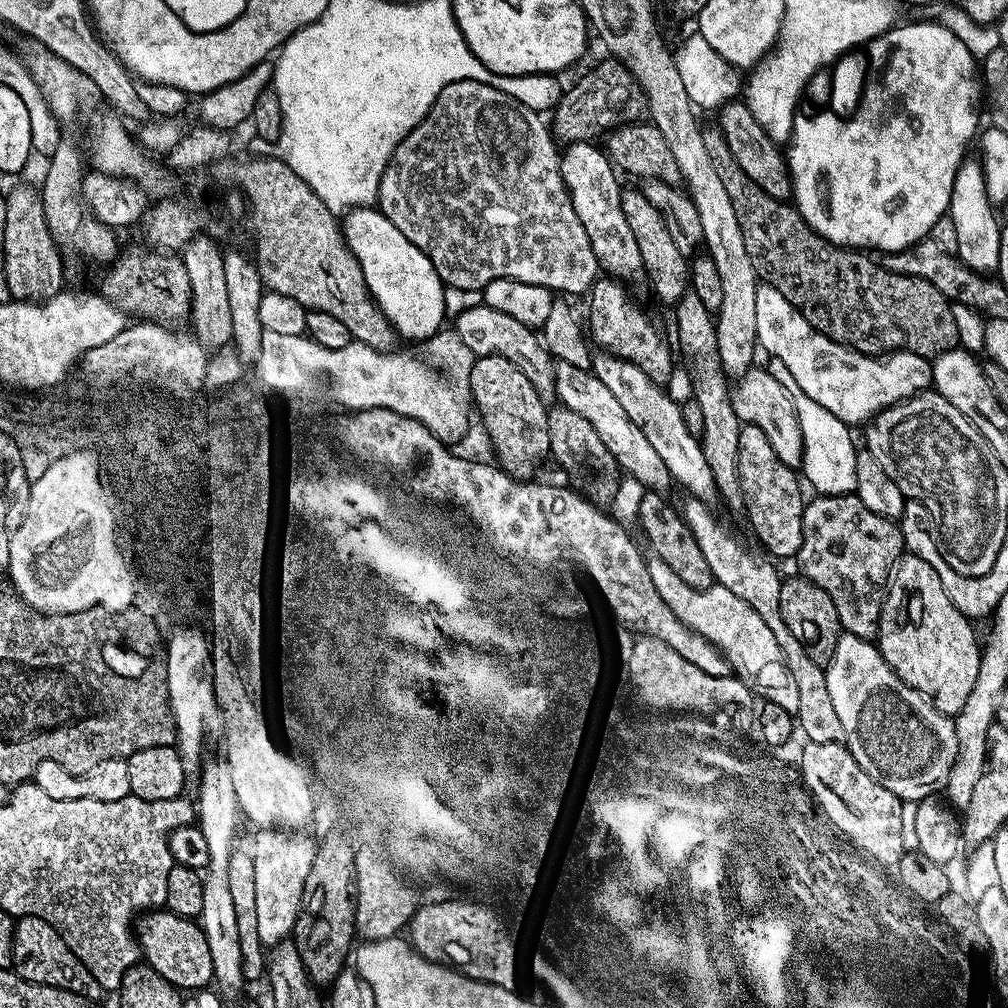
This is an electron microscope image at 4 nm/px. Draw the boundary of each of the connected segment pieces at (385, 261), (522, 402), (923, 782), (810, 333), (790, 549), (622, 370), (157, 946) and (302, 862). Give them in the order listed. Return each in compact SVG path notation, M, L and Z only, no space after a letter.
M365 206L351 209L343 217L344 240L362 266L366 286L375 298L377 306L386 314L393 328L408 340L427 341L428 337L441 331L444 320L444 292L446 285L438 270L426 258L390 218L380 213L379 207Z
M489 354L473 359L466 387L475 409L477 406L484 418L484 428L492 439L500 468L519 481L535 477L540 459L550 452L550 430L548 408L538 390L534 390L530 378L526 378L514 362Z
M841 633L834 654L824 669L830 700L841 719L845 747L854 757L856 748L864 744L864 756L872 756L872 764L880 764L880 772L876 772L876 768L866 768L866 774L878 781L880 786L884 786L884 780L892 780L890 792L910 804L941 793L948 782L959 750L955 721L939 711L931 699L906 685L885 662L879 647L873 641Z
M761 283L757 290L757 345L769 353L771 359L782 362L786 370L798 382L799 392L806 394L818 406L830 410L834 418L838 418L843 424L855 426L867 425L872 417L877 416L884 408L890 408L899 404L901 400L908 400L911 396L918 396L925 391L932 382L932 365L925 357L913 352L890 352L883 356L867 356L861 352L855 352L844 344L839 344L830 339L826 334L819 332L802 313L783 296L774 286Z
M741 424L738 434L738 478L742 508L748 511L748 520L769 557L795 557L802 546L802 518L806 496L800 493L799 475L774 454L770 438L753 424Z
M597 351L592 356L590 370L614 393L614 398L618 398L622 410L626 410L630 417L630 422L634 422L634 426L638 426L638 430L646 434L650 446L654 446L654 451L662 457L662 462L666 462L666 470L670 470L673 481L677 485L681 484L691 499L705 502L717 499L716 479L706 462L701 441L686 428L680 404L676 400L672 401L664 393L665 389L655 384L641 368L634 366L634 362L626 362L606 351Z
M167 910L149 911L143 919L139 921L140 928L138 924L138 943L147 964L158 970L158 974L162 974L166 982L178 989L207 989L214 980L214 962L210 958L206 934L199 923L195 919L179 916Z
M260 830L256 841L250 845L254 862L254 895L258 901L258 938L266 946L275 946L287 941L292 935L292 928L300 913L302 890L306 886L306 874L310 874L310 866L314 855L313 845L308 845L300 836L284 833L284 830Z

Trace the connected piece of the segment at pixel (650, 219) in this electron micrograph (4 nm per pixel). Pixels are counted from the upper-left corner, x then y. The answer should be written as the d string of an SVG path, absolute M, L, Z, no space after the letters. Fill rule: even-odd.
M625 187L621 191L622 214L626 214L626 223L634 233L634 242L638 242L638 254L642 254L643 275L652 283L652 292L664 304L675 306L690 288L690 260L678 250L666 230L666 222L658 209L647 201L639 187Z

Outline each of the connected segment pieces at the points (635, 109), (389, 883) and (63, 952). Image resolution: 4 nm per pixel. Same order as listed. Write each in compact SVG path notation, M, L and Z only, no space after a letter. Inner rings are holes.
M613 56L598 63L592 70L580 77L570 89L561 93L553 109L554 122L550 130L553 137L562 144L593 143L623 124L641 121L648 113L648 98L641 84L637 82L628 67Z
M357 850L356 882L354 899L356 901L356 931L361 941L390 940L396 932L405 927L418 907L416 892L407 888L405 881L395 871L380 867L377 859L367 850Z
M22 916L16 920L12 968L30 982L70 990L92 1002L95 1002L100 995L105 995L106 992L105 988L96 981L94 974L86 970L86 966L77 958L74 950L66 946L60 931L50 926L50 922L37 916Z

